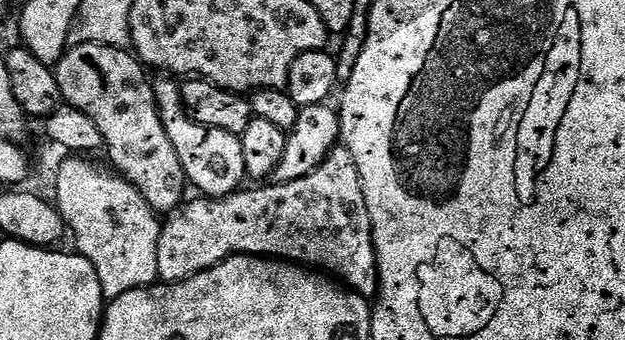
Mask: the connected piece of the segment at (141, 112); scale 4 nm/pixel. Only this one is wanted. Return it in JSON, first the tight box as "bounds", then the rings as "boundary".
{"bounds":[54,42,189,214],"boundary":[[[102,42],[72,43],[54,69],[66,107],[81,110],[81,114],[93,118],[97,130],[101,130],[103,148],[111,159],[110,167],[143,195],[156,214],[174,213],[184,203],[183,195],[189,192],[189,185],[177,158],[177,150],[173,150],[173,142],[169,142],[169,134],[165,134],[165,126],[161,126],[159,107],[151,89],[152,81],[147,80],[148,69],[130,51],[110,48]]]}

